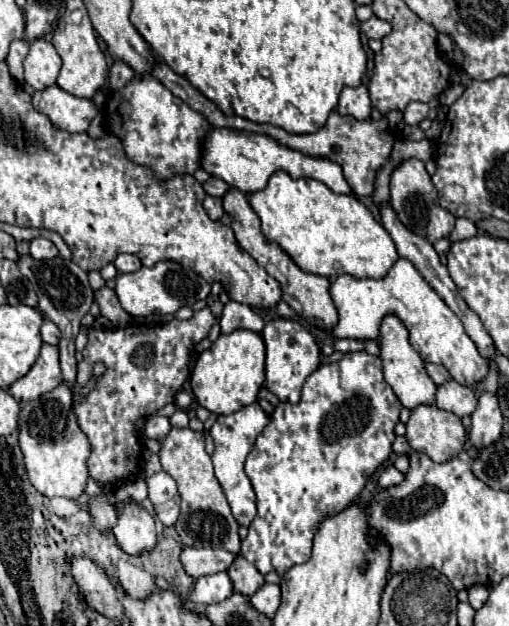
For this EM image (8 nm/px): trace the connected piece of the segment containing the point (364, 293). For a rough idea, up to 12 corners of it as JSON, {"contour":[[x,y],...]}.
{"contour":[[419,269],[337,275],[337,339],[373,339],[387,315],[411,347],[463,385],[489,371]]}

